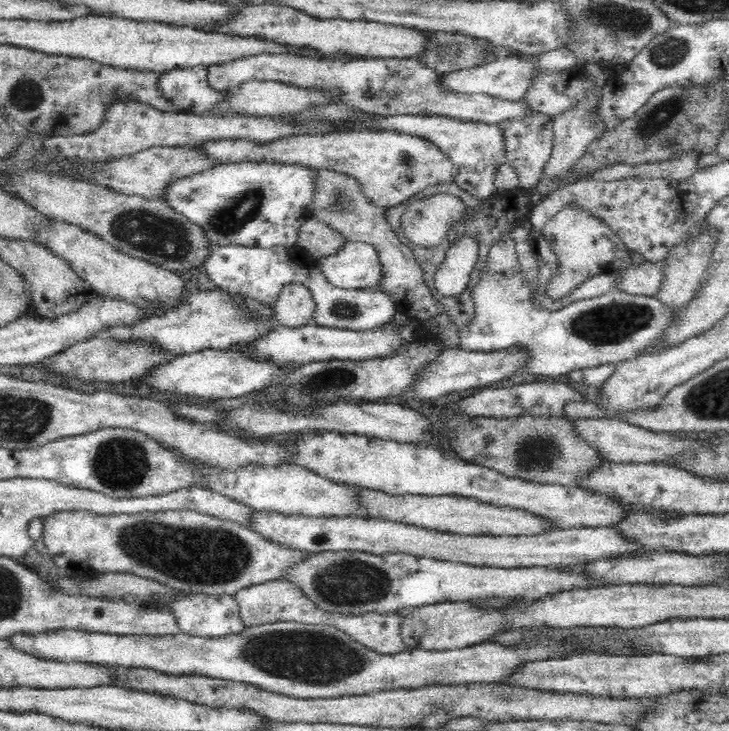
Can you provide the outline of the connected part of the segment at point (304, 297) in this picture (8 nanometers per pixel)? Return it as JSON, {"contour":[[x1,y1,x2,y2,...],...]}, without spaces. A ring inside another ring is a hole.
{"contour":[[300,283,285,285,272,308,281,326,303,326,306,320,313,317,316,310,312,288]]}

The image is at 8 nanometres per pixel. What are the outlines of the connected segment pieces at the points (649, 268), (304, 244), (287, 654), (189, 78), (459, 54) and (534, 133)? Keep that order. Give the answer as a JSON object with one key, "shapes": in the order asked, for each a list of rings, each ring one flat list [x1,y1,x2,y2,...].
{"shapes":[[[651,261,616,269,613,275,617,278,616,290,630,295,656,296,663,280,662,270]],[[310,218,300,227,296,246,310,254,315,260,330,256,336,250,340,250,346,241,340,233,334,231,330,226]],[[294,621,244,627,242,632,214,638,182,632,148,636,58,628,44,632,16,632,6,639,14,648,41,659,152,668,170,675,196,674,235,680,301,699,334,699,436,684,498,683,502,676,518,668,518,664,572,655,558,645,538,643,535,647,504,647,490,641,449,651,406,648,395,655,383,655,368,649,336,627]],[[204,65,160,74,158,89,176,111,197,115,244,115,219,110,219,106,229,99,230,92,218,92,210,87]],[[424,30,424,50,412,59,436,71,439,78,448,73,489,65,498,59,496,47,473,36,456,32]],[[528,107,524,116,512,118,512,120,504,120,504,122,498,124,498,127,500,127,502,137,504,137,504,152,507,163,519,173,520,187,526,191,534,190,544,178,542,174,546,163,551,159,553,117]]]}

